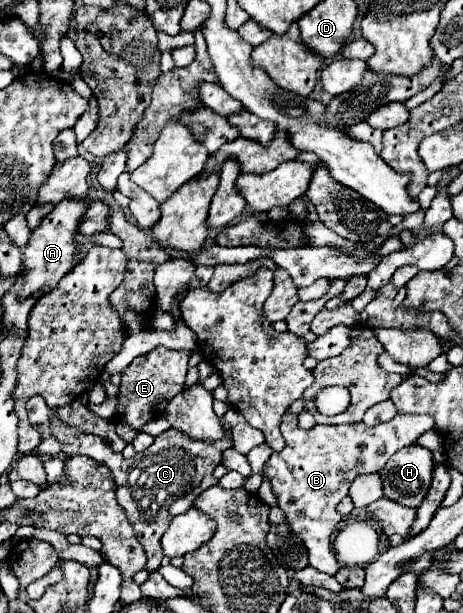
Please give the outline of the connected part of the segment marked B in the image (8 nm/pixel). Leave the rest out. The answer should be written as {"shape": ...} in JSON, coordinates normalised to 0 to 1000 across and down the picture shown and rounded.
{"shape":[[[613,674],[605,700],[618,716],[618,729],[583,742],[570,759],[570,772],[583,778],[600,827],[618,837],[626,869],[657,886],[665,896],[665,915],[678,928],[713,938],[726,938],[734,928],[717,902],[717,873],[739,850],[726,824],[752,808],[760,785],[778,775],[821,768],[851,736],[890,726],[933,697],[937,684],[929,677],[855,677],[851,684],[808,697],[769,690],[678,693],[674,700],[652,700],[631,674]]]}

